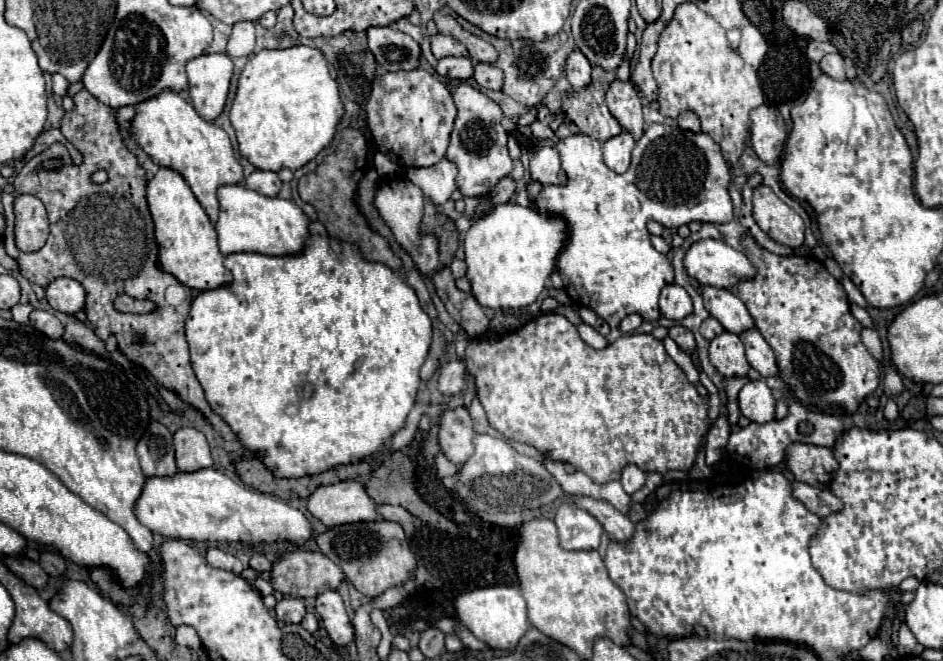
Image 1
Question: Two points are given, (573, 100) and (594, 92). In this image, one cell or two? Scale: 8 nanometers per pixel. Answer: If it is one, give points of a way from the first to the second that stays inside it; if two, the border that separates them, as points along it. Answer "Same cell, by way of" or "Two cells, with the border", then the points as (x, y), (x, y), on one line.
Same cell, by way of (587, 93)

